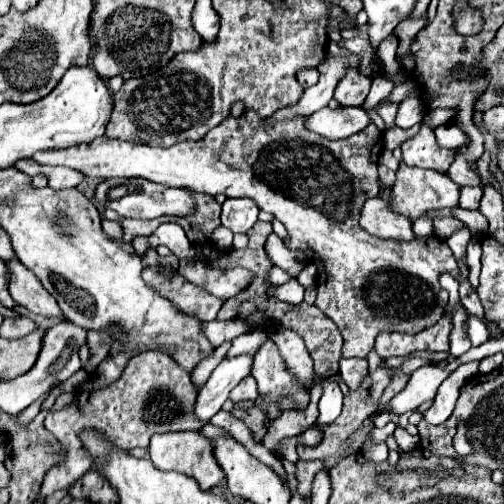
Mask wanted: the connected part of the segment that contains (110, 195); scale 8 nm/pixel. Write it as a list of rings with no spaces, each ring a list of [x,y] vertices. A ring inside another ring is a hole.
[[[112,178],[112,180],[98,186],[96,198],[104,206],[110,206],[112,210],[116,210],[120,218],[140,218],[140,220],[152,220],[160,216],[184,218],[184,216],[190,216],[190,212],[194,212],[194,192],[186,188],[170,188],[142,178]]]

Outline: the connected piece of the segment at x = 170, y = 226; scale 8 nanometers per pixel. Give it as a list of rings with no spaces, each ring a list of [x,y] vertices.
[[[166,222],[162,224],[152,236],[148,238],[134,238],[132,246],[142,256],[150,246],[164,245],[170,249],[178,259],[194,258],[196,255],[194,246],[188,240],[184,230],[177,224]]]

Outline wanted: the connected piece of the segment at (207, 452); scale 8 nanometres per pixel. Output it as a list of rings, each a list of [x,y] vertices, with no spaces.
[[[200,432],[154,434],[150,440],[150,446],[148,446],[148,452],[150,452],[152,464],[158,470],[174,470],[174,472],[182,472],[186,476],[192,476],[192,478],[196,478],[196,482],[200,484],[202,490],[210,490],[212,486],[216,486],[224,478],[224,472],[214,458],[212,442],[206,436],[202,436]]]

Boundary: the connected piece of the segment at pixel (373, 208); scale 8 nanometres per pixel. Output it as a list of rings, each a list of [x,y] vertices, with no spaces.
[[[370,198],[364,202],[362,214],[360,214],[360,226],[378,236],[378,238],[396,238],[396,240],[412,240],[412,222],[390,210],[386,200],[382,198]]]

